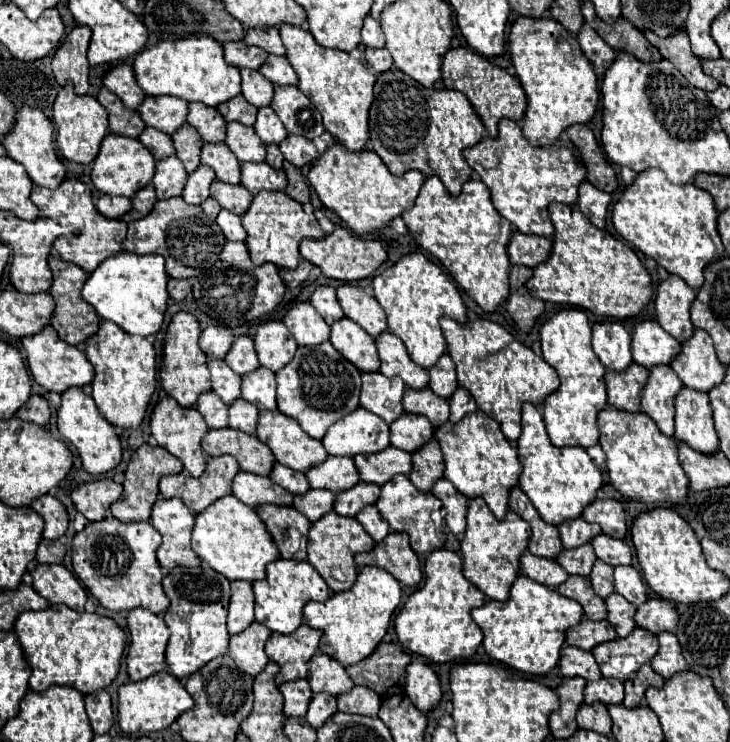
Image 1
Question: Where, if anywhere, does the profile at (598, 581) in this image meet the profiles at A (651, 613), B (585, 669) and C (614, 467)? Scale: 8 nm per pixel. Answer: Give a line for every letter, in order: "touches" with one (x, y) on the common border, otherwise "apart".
A: apart
B: apart
C: apart

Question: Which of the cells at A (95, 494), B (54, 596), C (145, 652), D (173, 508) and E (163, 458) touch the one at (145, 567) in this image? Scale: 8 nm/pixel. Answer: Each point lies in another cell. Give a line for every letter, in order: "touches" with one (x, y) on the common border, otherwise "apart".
A: touches (100, 519)
B: touches (81, 582)
C: touches (145, 608)
D: touches (159, 544)
E: touches (127, 521)

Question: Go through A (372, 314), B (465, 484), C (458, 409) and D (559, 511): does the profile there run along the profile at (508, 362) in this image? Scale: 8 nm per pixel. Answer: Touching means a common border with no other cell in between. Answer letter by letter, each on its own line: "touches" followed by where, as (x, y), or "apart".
A: apart
B: touches (498, 425)
C: touches (470, 394)
D: touches (521, 416)

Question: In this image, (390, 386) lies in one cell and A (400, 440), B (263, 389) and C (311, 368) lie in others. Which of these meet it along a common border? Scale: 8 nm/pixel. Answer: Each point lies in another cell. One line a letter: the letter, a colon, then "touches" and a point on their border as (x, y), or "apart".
A: touches (397, 418)
B: apart
C: touches (360, 388)

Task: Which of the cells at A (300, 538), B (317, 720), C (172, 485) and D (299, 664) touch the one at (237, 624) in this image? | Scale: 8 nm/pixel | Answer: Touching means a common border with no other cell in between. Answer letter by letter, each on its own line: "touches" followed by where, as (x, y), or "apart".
A: apart
B: apart
C: apart
D: apart

